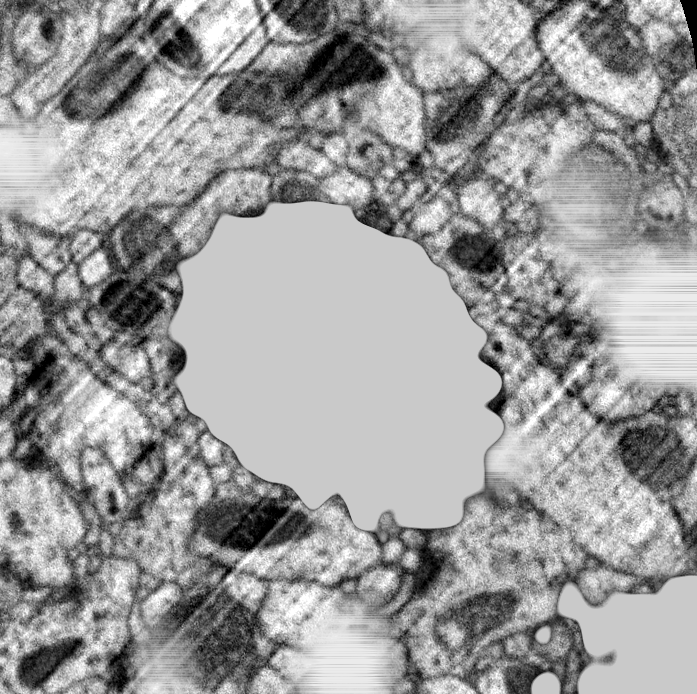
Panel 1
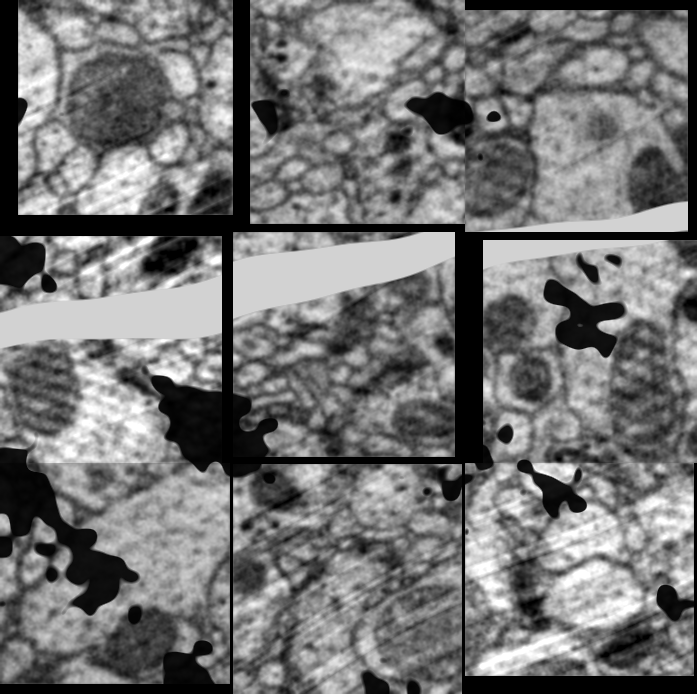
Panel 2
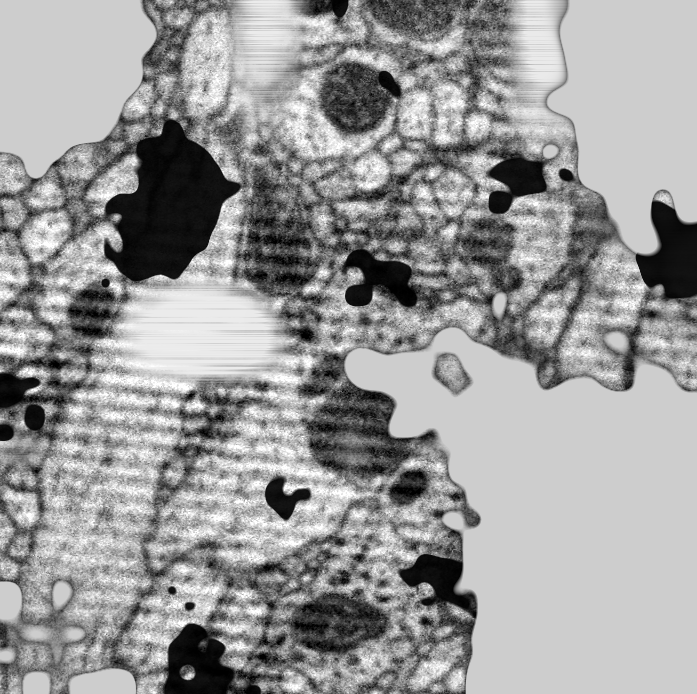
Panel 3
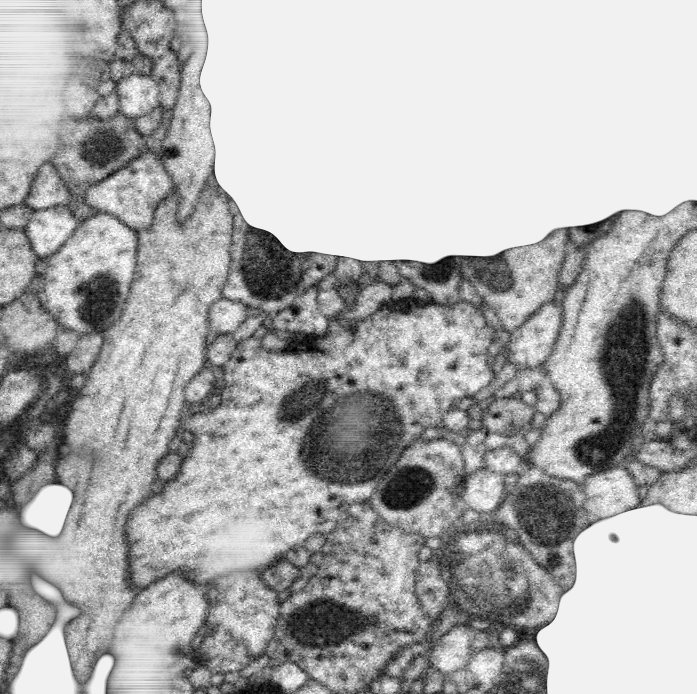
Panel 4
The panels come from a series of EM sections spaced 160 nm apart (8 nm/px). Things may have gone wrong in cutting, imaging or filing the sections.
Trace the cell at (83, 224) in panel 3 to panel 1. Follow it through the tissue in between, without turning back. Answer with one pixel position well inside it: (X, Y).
(209, 647)

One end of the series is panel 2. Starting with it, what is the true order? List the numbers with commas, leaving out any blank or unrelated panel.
2, 1, 4, 3

